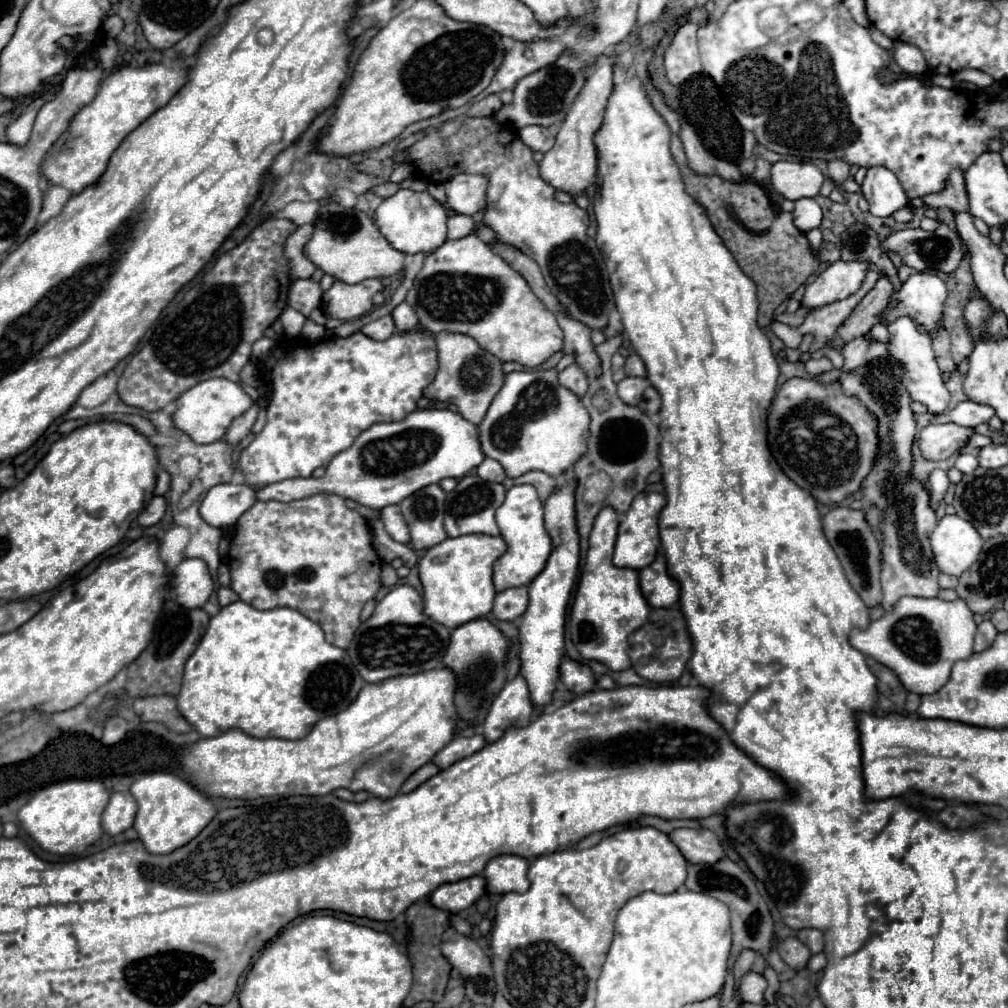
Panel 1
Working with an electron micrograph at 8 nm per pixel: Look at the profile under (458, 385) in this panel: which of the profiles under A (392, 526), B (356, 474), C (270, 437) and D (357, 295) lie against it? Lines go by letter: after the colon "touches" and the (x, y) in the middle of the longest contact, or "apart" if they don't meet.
A: apart
B: touches (464, 417)
C: touches (436, 361)
D: apart

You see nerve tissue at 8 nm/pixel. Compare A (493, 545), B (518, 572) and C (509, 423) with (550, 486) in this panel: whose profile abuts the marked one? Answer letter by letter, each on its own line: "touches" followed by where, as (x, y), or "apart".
A: apart
B: touches (533, 486)
C: touches (536, 470)

